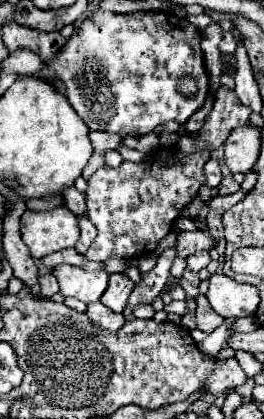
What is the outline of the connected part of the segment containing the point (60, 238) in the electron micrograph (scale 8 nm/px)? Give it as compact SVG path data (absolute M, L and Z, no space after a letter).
M56 207L50 211L26 209L20 221L20 233L32 257L40 259L48 253L74 247L80 229L76 215L68 207Z

